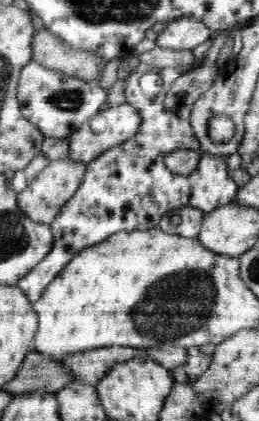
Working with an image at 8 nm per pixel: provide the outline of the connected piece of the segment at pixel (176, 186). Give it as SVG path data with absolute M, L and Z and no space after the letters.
M144 64L139 65L139 69L132 71L124 84L126 102L133 104L134 107L138 108L138 111L141 111L142 126L139 131L133 139L128 139L126 142L104 151L98 159L90 162L86 177L79 184L79 190L65 203L65 206L60 210L60 214L57 214L49 224L54 235L51 251L47 253L45 259L42 259L32 271L29 271L17 283L18 287L25 291L26 298L31 303L36 302L41 297L46 287L62 273L63 267L66 267L71 262L71 258L81 250L94 246L96 243L101 243L110 235L122 231L148 230L157 225L165 224L167 215L177 208L188 206L198 208L203 213L214 211L219 207L234 203L239 191L242 190L235 184L235 181L229 178L225 156L203 153L197 168L190 175L175 175L165 167L163 157L170 152L175 150L197 151L200 150L201 146L199 146L199 140L195 138L195 132L193 132L189 120L179 118L177 113L171 113L162 106L168 89L181 73L177 72L174 66L154 70L161 76L162 87L155 97L149 97L139 86L139 76L150 70L152 69Z

